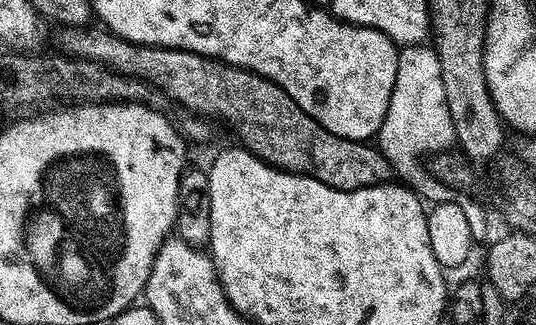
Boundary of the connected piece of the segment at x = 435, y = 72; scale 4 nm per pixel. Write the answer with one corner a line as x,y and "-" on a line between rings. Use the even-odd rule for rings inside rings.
423,44
404,47
397,62
397,78
393,82
389,110
379,127
377,147
391,163
392,173
424,201
432,205
444,204
447,200
457,201
461,210
465,210
465,218
469,222
469,231
473,238
476,242
482,242
487,236
486,210
477,201
470,200
467,194
461,195
458,189
441,183
438,176
429,174
425,164
423,169
423,164
419,161
422,156
427,158
432,154
448,151
454,144
453,118
449,118
449,102
445,102
445,82
441,82
441,62
434,47

